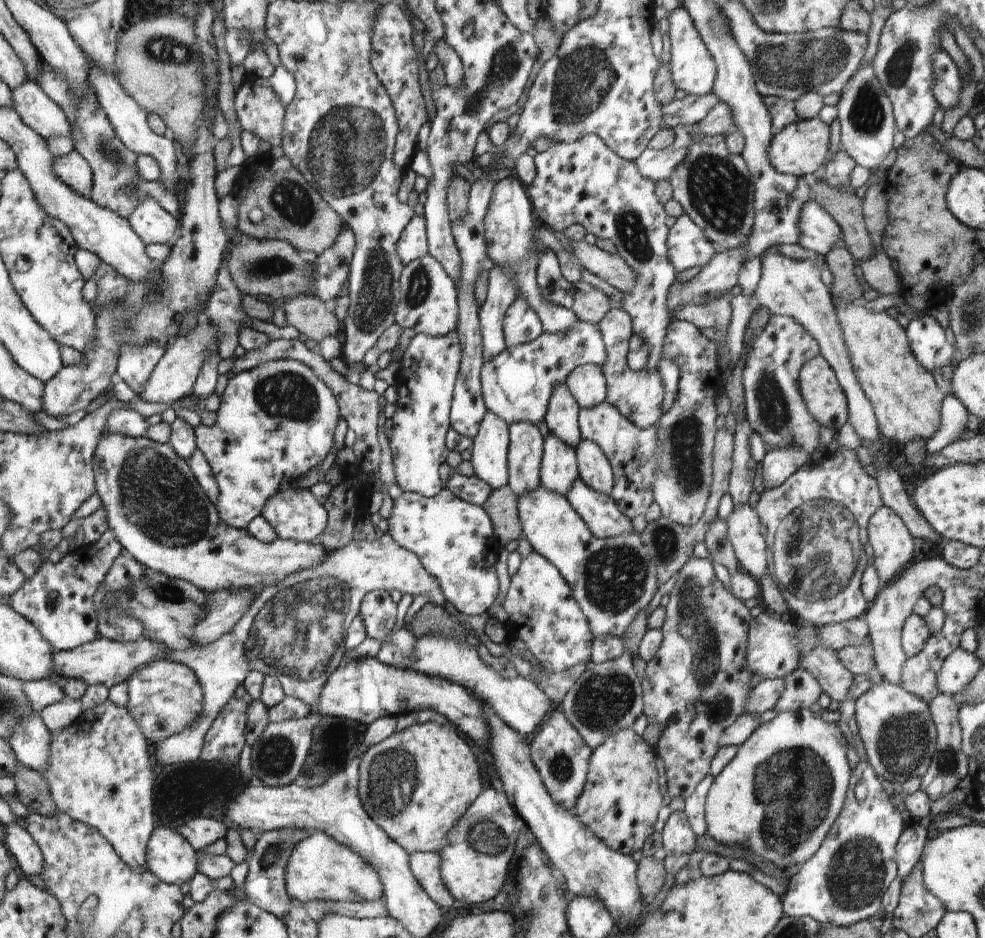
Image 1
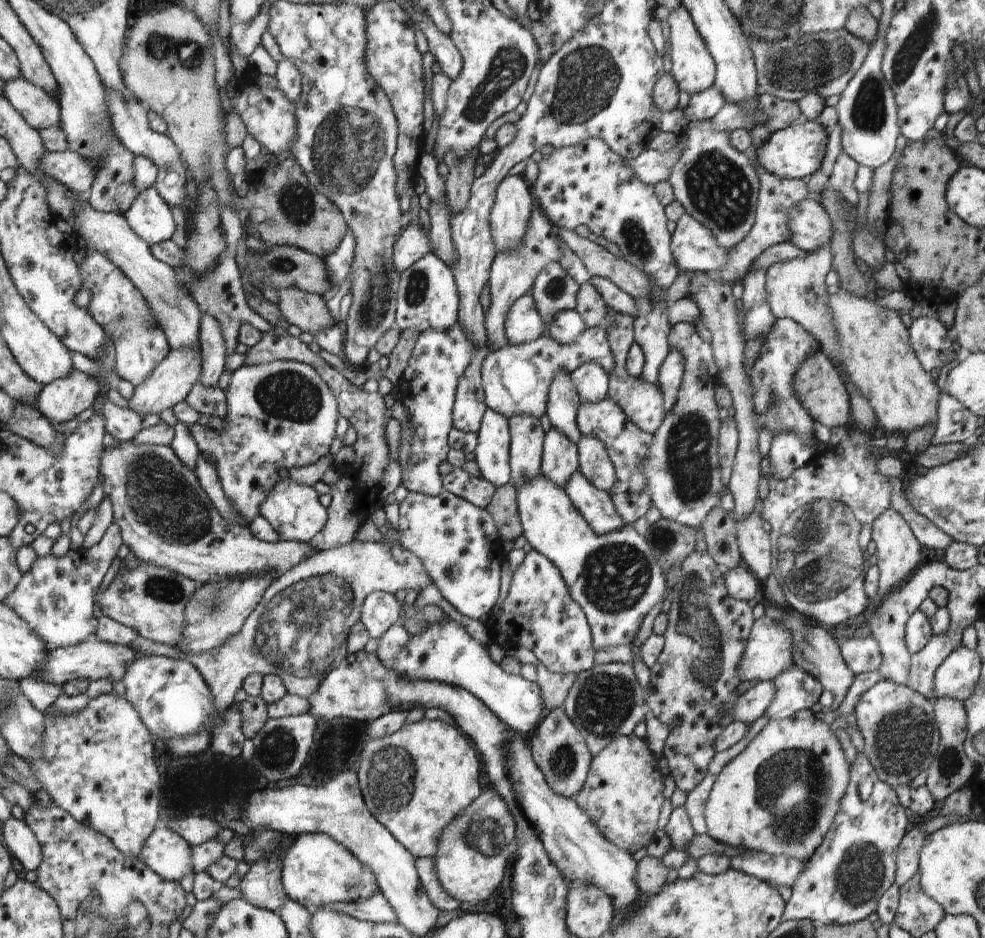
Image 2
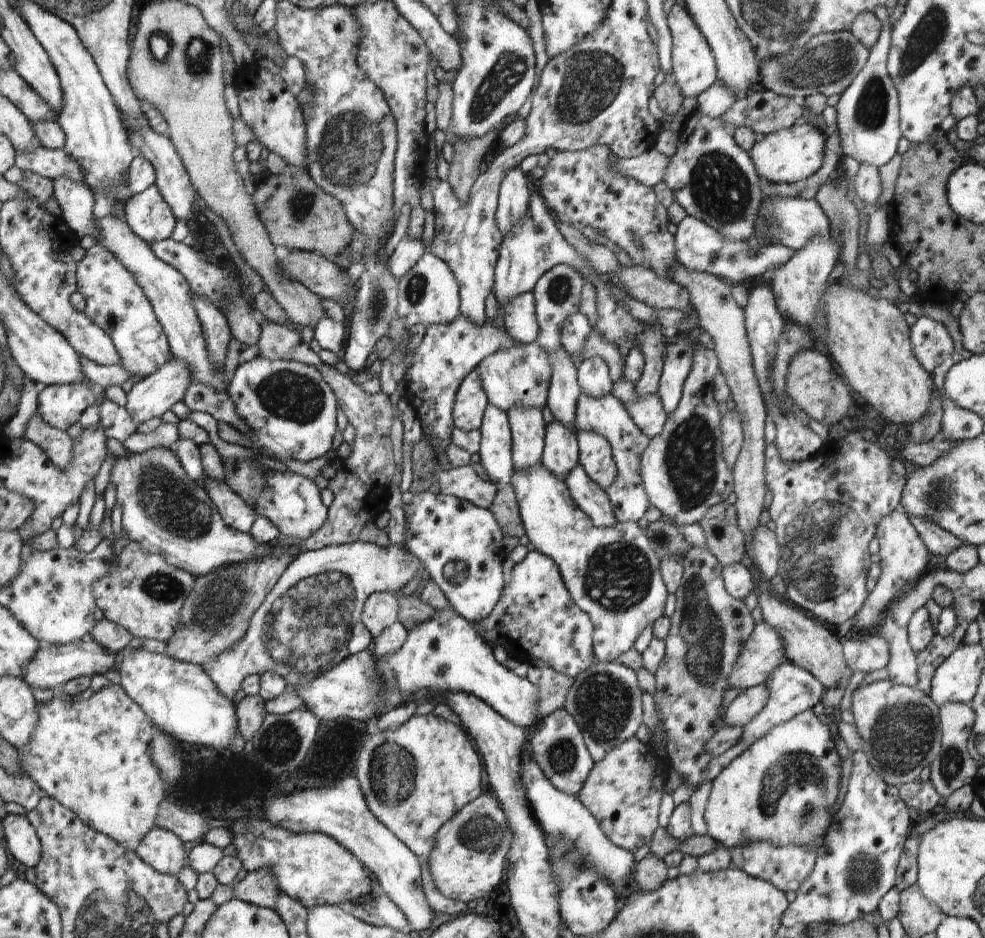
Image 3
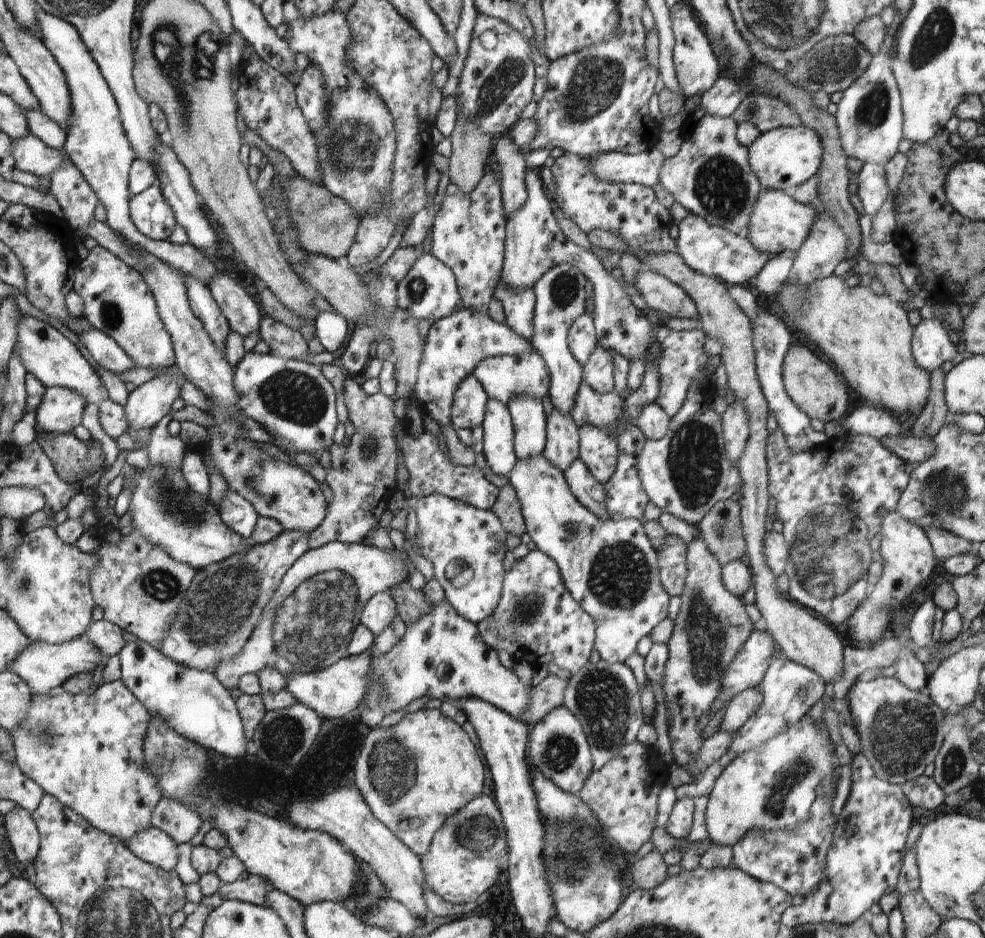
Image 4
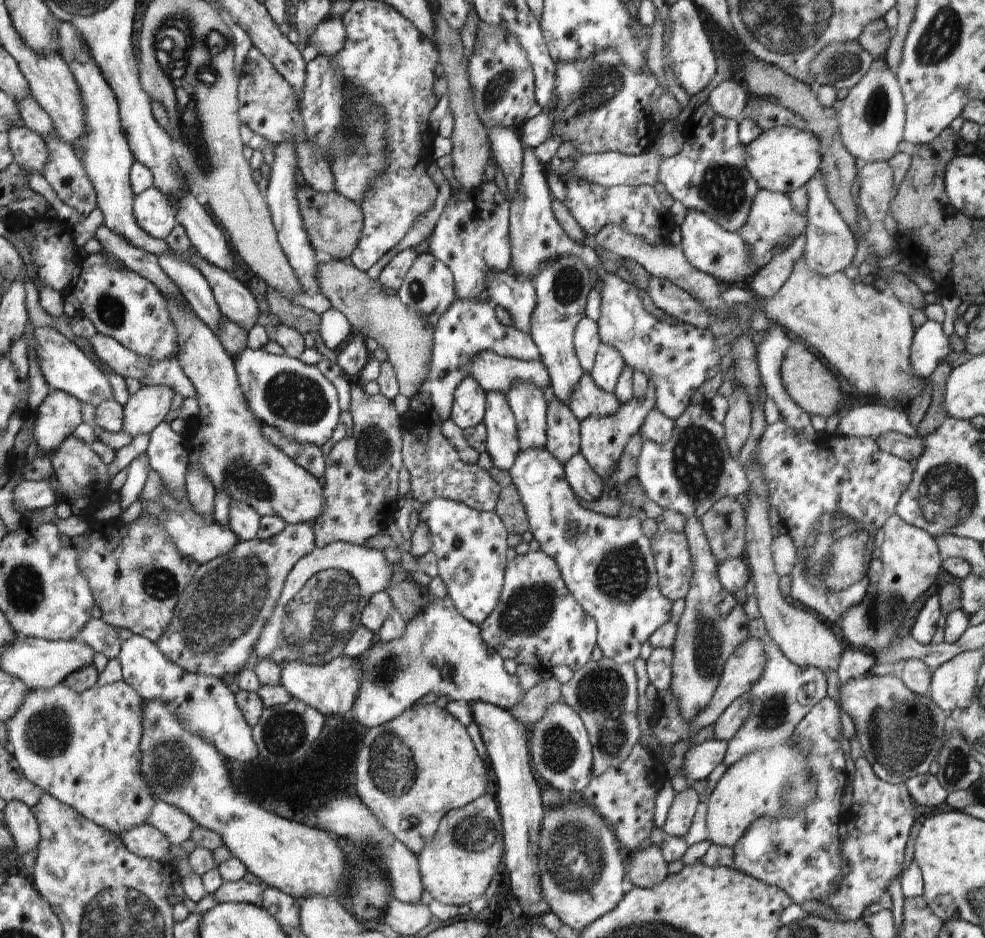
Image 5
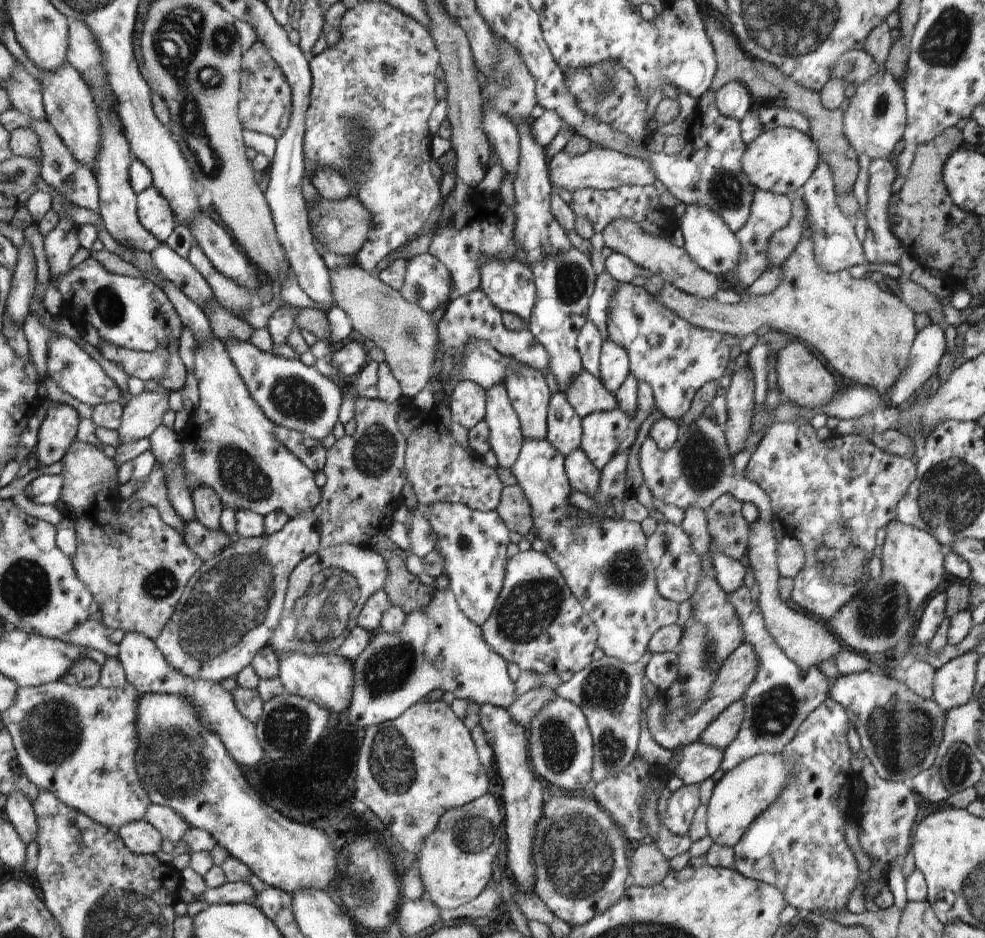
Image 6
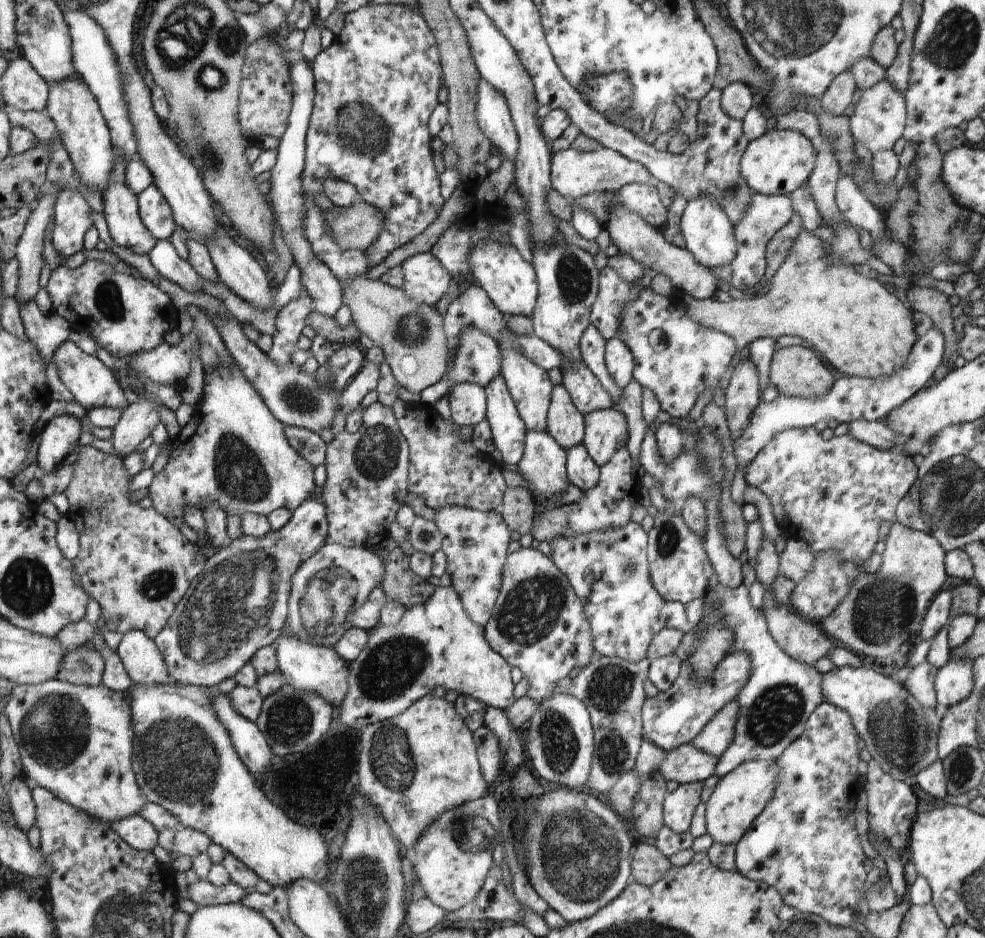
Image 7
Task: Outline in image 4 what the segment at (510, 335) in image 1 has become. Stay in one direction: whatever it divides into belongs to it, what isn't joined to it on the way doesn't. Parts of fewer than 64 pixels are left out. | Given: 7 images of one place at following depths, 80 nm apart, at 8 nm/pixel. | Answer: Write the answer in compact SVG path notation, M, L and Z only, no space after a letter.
M500 280L493 296L502 302L505 323L509 328L530 342L535 334L534 289L508 289Z

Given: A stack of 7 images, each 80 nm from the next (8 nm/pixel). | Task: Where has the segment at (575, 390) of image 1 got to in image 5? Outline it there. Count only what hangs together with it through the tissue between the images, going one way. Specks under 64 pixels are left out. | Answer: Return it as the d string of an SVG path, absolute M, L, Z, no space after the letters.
M600 344L590 373L592 380L607 393L613 393L622 376L626 362L612 345Z

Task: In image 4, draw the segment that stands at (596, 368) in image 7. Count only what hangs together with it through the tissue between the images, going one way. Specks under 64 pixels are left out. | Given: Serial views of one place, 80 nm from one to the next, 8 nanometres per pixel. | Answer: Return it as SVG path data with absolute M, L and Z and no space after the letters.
M588 312L580 315L570 328L567 339L570 341L571 352L575 355L575 359L581 365L587 363L588 357L598 346L593 315Z

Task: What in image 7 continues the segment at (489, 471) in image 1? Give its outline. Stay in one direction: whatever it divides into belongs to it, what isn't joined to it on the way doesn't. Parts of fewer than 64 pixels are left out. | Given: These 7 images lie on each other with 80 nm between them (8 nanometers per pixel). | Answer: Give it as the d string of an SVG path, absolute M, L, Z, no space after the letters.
M502 374L487 384L484 390L487 396L486 419L489 420L494 446L502 454L502 464L516 467L525 451L526 424Z

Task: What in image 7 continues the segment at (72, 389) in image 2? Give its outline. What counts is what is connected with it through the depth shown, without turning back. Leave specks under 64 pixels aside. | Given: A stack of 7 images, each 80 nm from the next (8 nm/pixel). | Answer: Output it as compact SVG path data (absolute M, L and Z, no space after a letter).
M61 414L46 422L40 432L36 461L44 474L54 472L57 466L74 453L80 438L80 422L70 414Z

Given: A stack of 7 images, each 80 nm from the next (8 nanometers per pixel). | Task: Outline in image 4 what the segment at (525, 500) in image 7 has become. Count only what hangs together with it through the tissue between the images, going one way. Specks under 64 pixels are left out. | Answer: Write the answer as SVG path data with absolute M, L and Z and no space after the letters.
M510 483L499 488L498 502L494 504L491 511L495 512L510 534L521 537L527 532L523 505L520 504L515 488Z

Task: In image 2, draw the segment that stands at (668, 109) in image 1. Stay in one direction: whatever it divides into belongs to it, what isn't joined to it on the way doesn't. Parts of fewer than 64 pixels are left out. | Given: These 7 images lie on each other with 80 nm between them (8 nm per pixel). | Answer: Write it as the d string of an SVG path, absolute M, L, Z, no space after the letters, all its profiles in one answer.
M715 86L706 91L693 94L683 109L683 122L705 121L711 118L723 107L725 96Z

